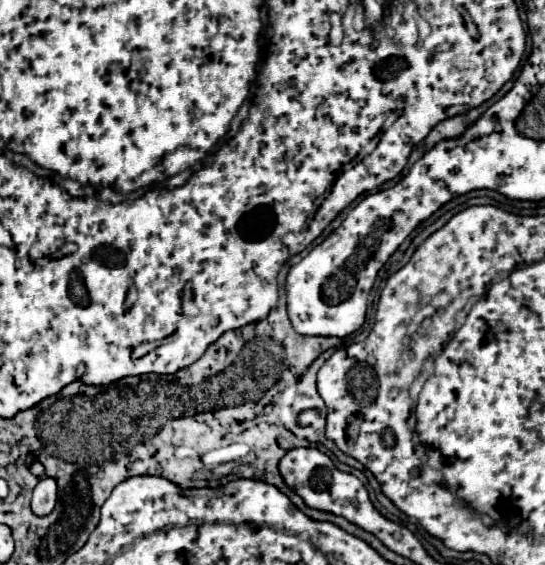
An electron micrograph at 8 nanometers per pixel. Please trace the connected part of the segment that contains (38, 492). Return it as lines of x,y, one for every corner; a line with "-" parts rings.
37,465
37,477
41,481
33,489
33,499
31,499
31,509
35,515
49,515
57,503
57,483
51,477
43,477
43,465

